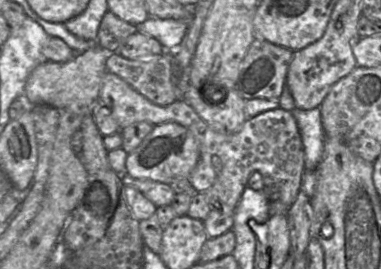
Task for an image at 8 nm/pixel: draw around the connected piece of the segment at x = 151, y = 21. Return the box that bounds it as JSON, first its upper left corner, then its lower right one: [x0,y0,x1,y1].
[137,16,189,51]

